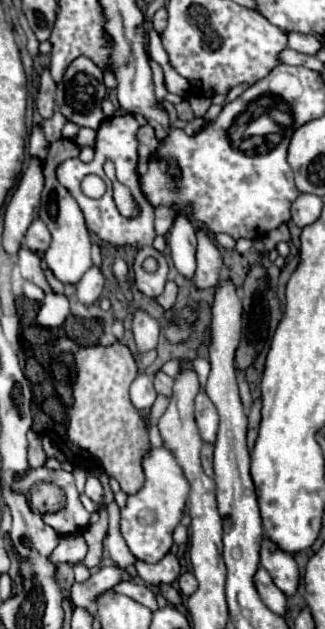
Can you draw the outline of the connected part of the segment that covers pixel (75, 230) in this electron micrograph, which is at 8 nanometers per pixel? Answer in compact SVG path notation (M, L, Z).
M58 139L54 143L50 143L48 147L48 155L46 155L46 163L44 163L44 177L46 177L46 185L42 191L42 207L38 217L46 223L46 227L52 233L52 243L44 253L44 261L48 263L48 267L54 271L54 275L62 281L62 283L78 283L78 279L92 267L92 259L90 259L90 235L84 223L84 215L80 205L76 203L76 199L70 195L70 191L66 187L60 185L60 181L56 179L56 169L60 163L64 163L70 157L78 157L80 155L80 147L72 141L72 139Z

